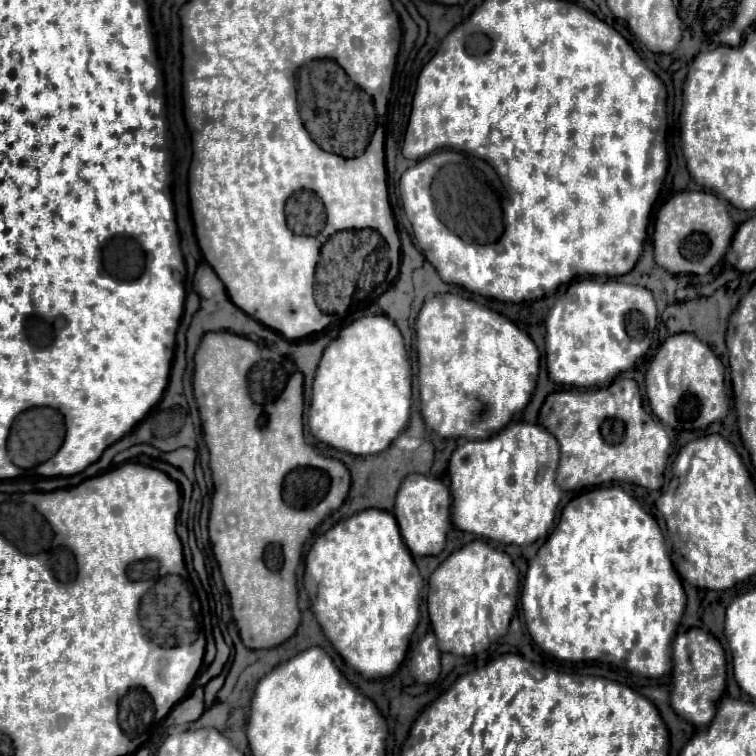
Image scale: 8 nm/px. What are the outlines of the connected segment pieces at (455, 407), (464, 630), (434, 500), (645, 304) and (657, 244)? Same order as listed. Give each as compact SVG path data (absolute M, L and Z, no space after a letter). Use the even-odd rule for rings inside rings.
M440 294L426 300L416 318L416 350L420 364L422 416L426 426L442 438L482 440L492 436L492 432L502 430L526 408L536 388L540 352L532 338L502 314L458 294Z
M483 540L466 544L448 556L430 576L428 612L439 650L458 656L472 656L488 650L492 642L506 634L517 600L518 570L512 558Z
M422 474L406 476L396 496L394 516L398 520L400 534L414 556L436 556L444 550L446 534L450 528L450 504L450 490L442 480Z
M576 280L568 286L566 294L554 304L546 318L546 366L548 374L558 384L570 384L580 388L590 388L614 378L620 372L626 372L634 366L634 362L650 348L652 330L650 324L656 322L658 310L656 300L650 290L642 286L622 284L616 280Z
M682 190L676 192L656 214L654 226L654 260L670 274L708 274L712 266L722 260L726 248L733 239L736 224L728 216L726 204L712 192L690 192Z

